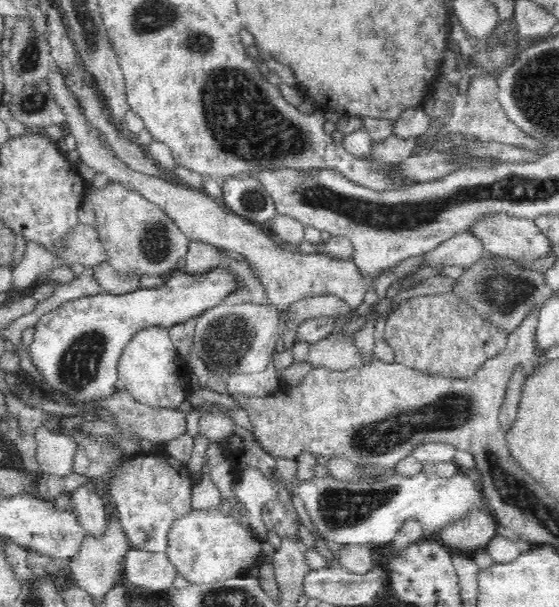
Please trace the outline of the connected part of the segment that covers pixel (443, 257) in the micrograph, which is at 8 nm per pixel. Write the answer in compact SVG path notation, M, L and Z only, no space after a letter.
M469 228L428 253L424 265L470 267L483 259L486 252L484 241Z

